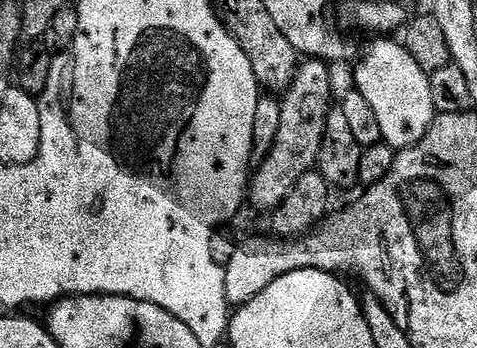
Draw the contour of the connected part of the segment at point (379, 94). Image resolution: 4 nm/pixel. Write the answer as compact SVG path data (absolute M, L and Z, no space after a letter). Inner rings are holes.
M375 39L367 50L362 50L358 63L354 88L365 95L369 107L373 107L373 115L377 115L383 141L396 151L418 143L437 116L433 95L429 92L429 74L417 67L417 59L413 59L407 48L395 39Z

